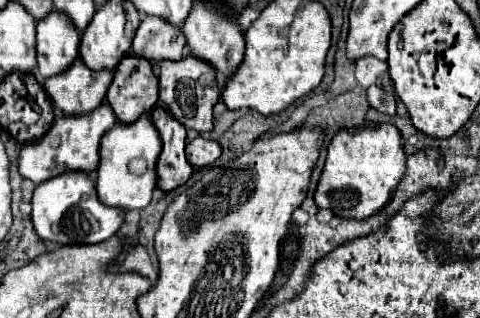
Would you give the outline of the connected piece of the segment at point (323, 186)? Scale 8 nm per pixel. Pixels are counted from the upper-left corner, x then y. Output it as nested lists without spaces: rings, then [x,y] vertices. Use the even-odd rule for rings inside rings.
[[[365,124],[355,134],[341,130],[329,144],[327,162],[315,190],[315,204],[333,210],[341,218],[365,220],[391,200],[405,176],[405,162],[401,134],[393,124]]]

